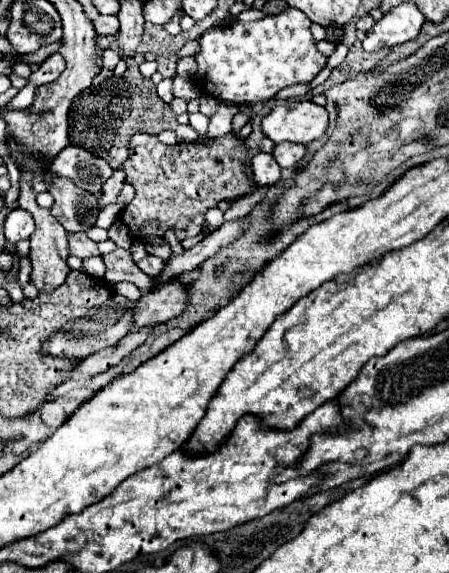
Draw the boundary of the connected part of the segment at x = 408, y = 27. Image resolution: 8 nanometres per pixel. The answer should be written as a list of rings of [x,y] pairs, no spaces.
[[[402,3],[388,11],[370,31],[366,31],[366,39],[362,41],[364,51],[378,51],[382,47],[394,47],[418,37],[424,25],[422,13],[414,3]]]

